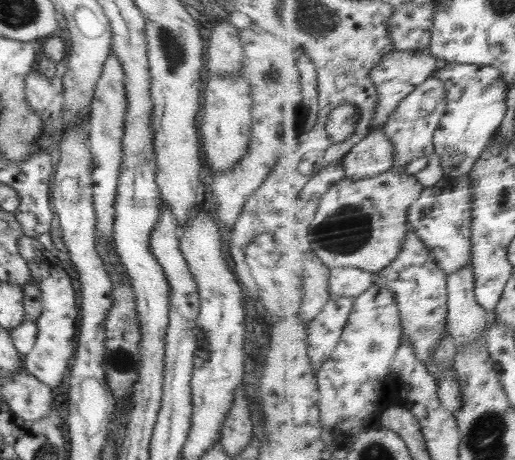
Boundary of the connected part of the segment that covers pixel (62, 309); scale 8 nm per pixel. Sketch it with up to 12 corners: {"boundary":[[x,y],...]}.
{"boundary":[[37,238],[20,254],[40,289],[37,338],[23,369],[50,388],[73,366],[72,280]]}

